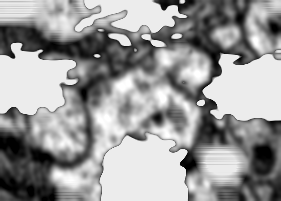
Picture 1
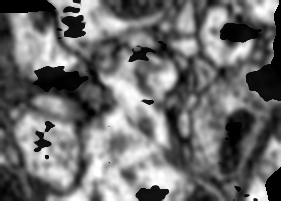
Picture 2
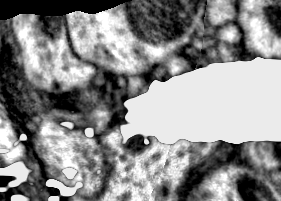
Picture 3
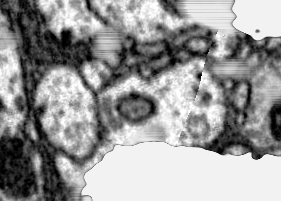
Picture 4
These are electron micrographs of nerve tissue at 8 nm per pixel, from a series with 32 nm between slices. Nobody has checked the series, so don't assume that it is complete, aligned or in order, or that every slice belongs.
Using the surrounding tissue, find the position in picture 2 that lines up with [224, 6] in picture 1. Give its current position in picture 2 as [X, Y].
[183, 21]

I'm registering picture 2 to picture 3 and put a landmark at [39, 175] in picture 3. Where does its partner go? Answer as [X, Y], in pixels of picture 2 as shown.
[18, 164]

